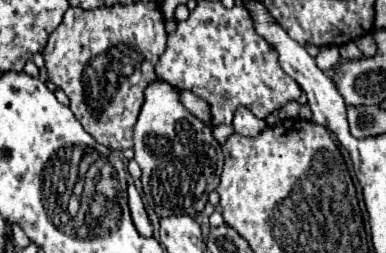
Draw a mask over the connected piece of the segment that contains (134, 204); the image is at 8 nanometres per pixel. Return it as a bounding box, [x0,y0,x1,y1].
[128,184,152,236]

